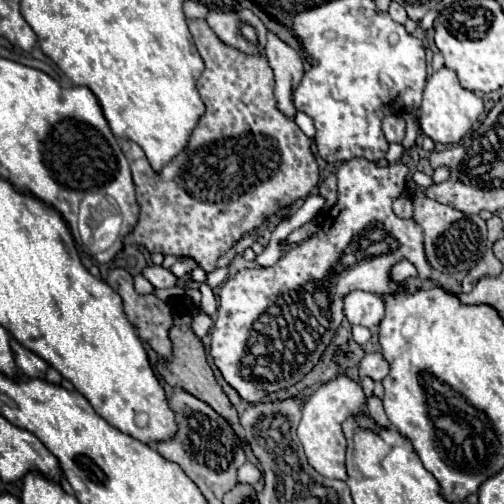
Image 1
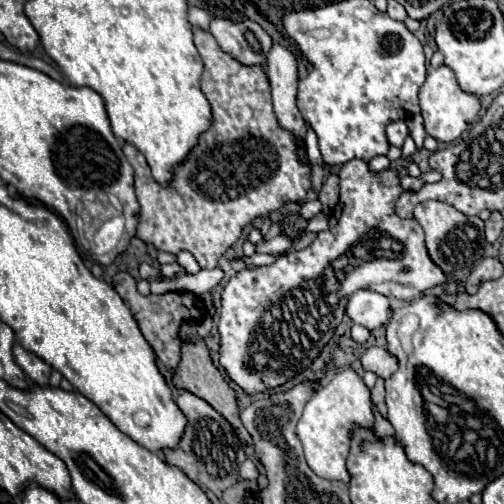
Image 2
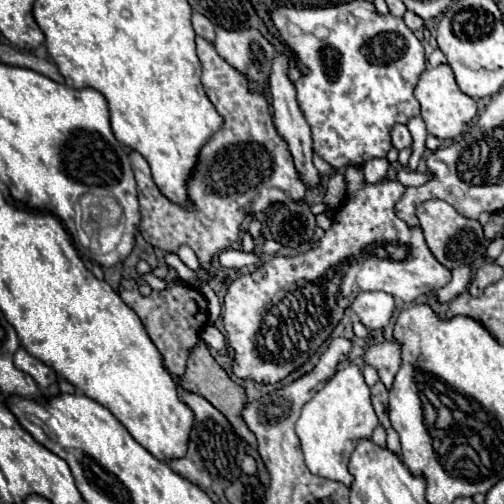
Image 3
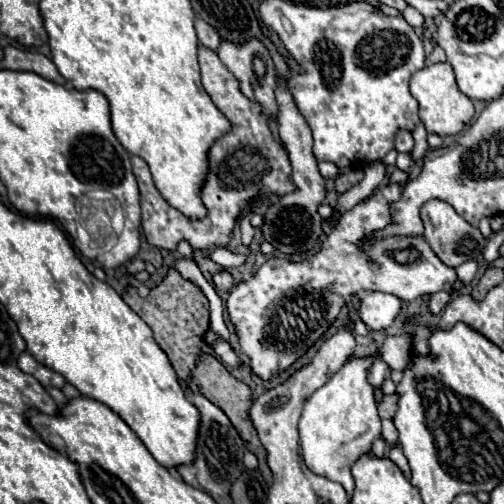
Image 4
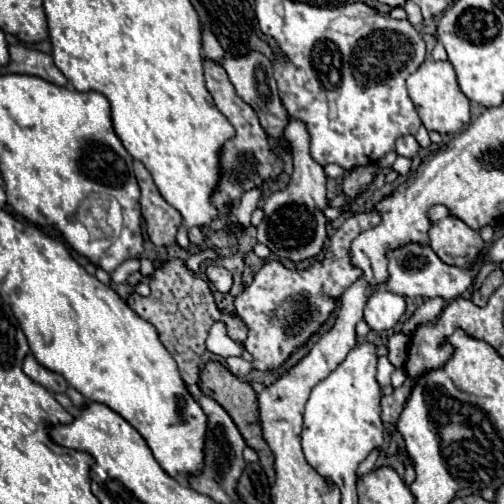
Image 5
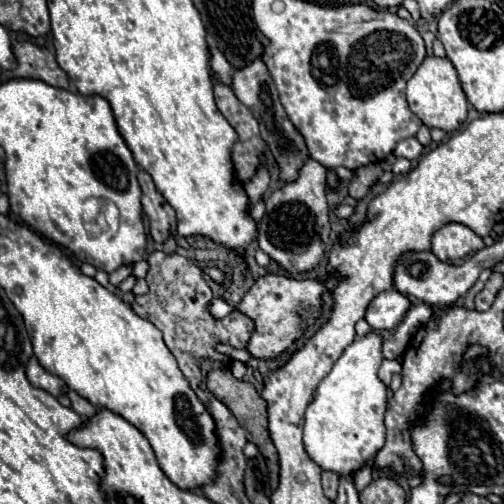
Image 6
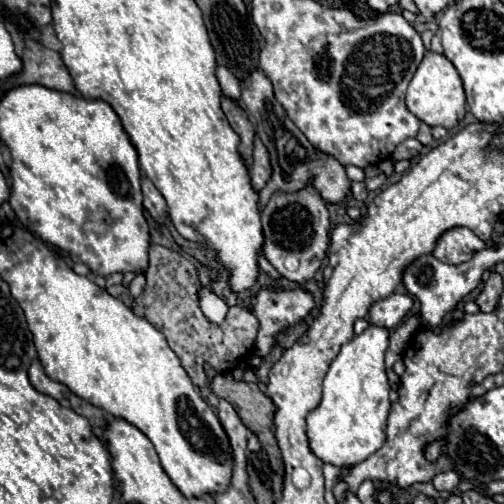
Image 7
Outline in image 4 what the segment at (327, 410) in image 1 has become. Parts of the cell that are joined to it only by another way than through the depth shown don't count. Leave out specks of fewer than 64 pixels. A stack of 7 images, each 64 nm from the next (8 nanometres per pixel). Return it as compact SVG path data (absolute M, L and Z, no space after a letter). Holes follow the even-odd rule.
M350 356L348 362L308 398L298 424L306 466L318 476L342 484L348 498L352 498L354 492L354 478L350 472L354 462L358 462L358 458L372 448L372 442L382 436L374 386L368 382L372 362L372 356Z

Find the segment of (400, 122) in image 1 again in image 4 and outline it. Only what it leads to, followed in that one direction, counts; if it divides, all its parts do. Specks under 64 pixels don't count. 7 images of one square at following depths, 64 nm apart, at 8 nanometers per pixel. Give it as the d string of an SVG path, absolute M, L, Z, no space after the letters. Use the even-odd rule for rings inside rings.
M400 130L400 132L396 134L396 150L410 154L412 148L414 148L414 138L412 138L412 134L410 134L408 130Z

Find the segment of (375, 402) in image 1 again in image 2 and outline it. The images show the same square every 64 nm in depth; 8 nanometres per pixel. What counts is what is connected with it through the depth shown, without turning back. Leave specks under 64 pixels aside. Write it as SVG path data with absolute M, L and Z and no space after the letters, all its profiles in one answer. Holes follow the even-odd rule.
M374 408L374 416L376 416L376 422L374 422L374 436L380 438L380 440L386 438L386 436L392 436L392 434L394 434L392 424L390 424L386 418L382 418L376 408Z

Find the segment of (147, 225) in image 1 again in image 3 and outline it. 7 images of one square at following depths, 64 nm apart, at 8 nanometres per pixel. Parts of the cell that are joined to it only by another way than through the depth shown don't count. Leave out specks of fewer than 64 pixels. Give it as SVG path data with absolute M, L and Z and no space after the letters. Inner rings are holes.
M198 36L196 48L202 62L204 90L224 118L224 126L200 150L200 160L188 184L188 196L194 202L194 208L186 210L172 204L156 188L144 156L130 152L130 164L138 184L142 212L140 234L144 236L144 240L164 252L176 252L182 244L188 244L196 252L200 264L208 266L212 256L236 242L240 224L248 214L266 210L274 200L302 200L306 188L298 178L288 146L274 128L268 100L248 92L244 76L240 76L240 72L220 60L214 44Z

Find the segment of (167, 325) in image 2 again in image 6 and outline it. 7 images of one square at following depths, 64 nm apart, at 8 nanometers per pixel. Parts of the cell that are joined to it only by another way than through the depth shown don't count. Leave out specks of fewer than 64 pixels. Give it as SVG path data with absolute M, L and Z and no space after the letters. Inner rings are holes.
M154 250L148 254L150 270L146 274L148 282L148 294L136 296L132 310L138 316L144 316L150 320L162 334L168 350L176 356L180 370L190 380L192 388L198 388L202 384L202 372L200 372L200 360L208 358L212 362L230 362L230 358L216 350L218 344L230 344L232 348L246 348L250 336L254 334L254 322L234 310L222 320L214 320L208 312L208 302L212 300L210 286L202 278L202 270L196 262L180 256L180 254L164 254L162 250Z

